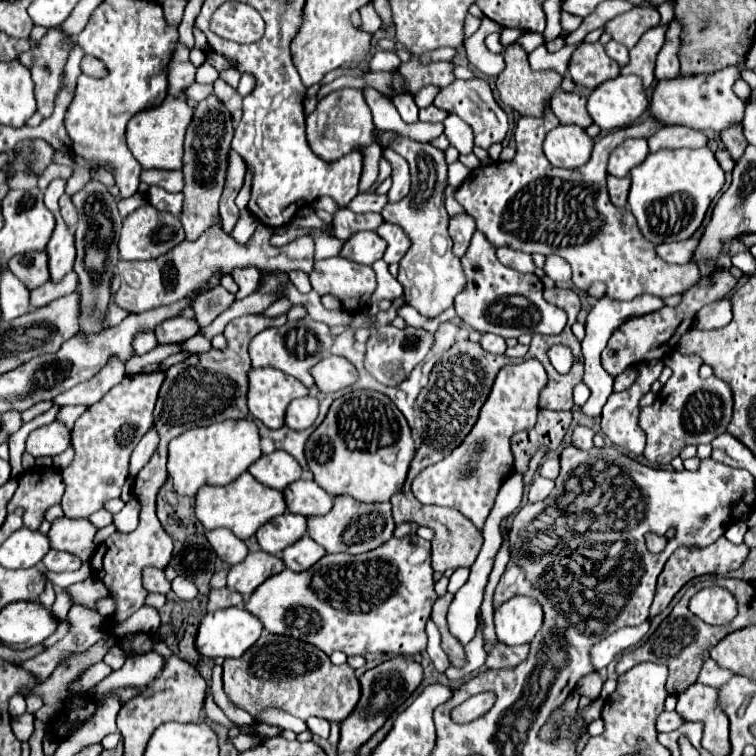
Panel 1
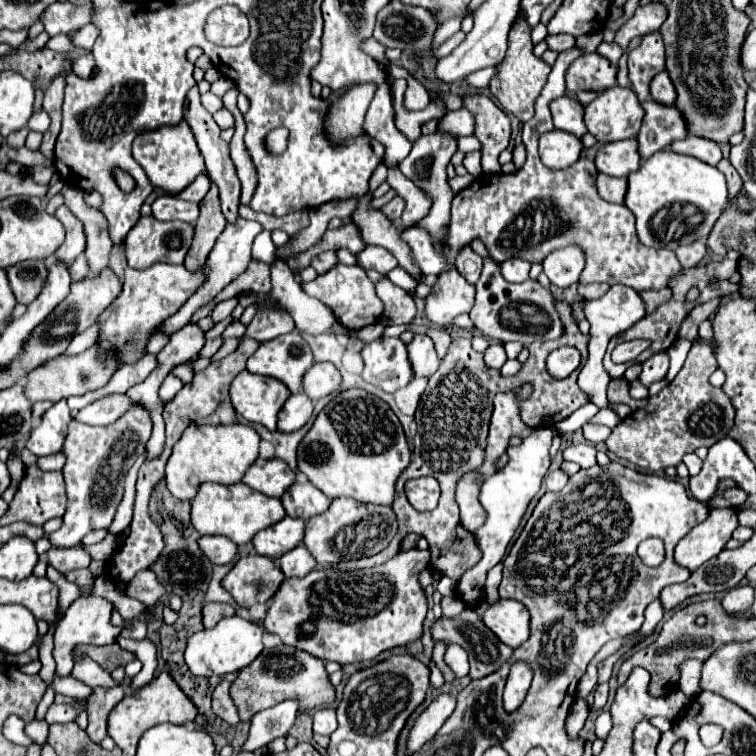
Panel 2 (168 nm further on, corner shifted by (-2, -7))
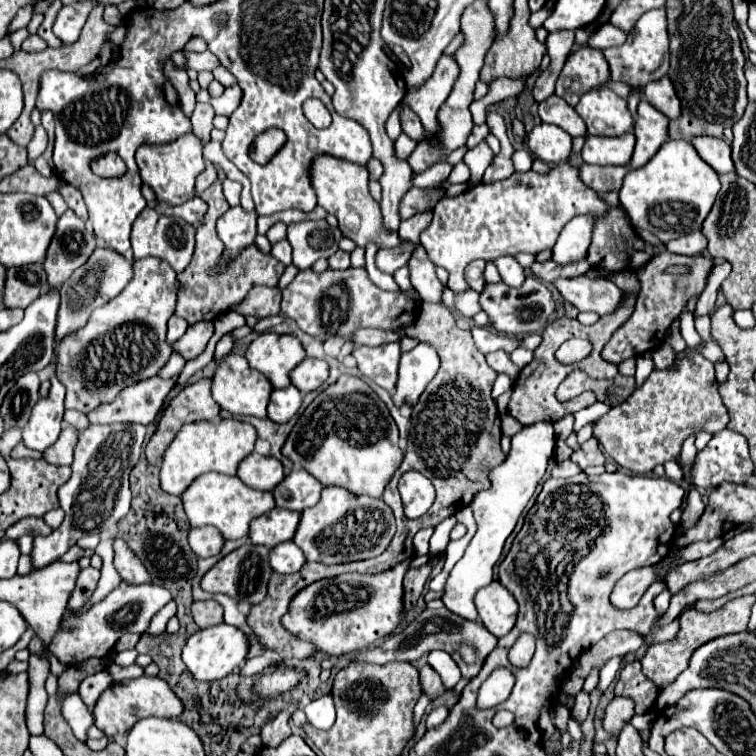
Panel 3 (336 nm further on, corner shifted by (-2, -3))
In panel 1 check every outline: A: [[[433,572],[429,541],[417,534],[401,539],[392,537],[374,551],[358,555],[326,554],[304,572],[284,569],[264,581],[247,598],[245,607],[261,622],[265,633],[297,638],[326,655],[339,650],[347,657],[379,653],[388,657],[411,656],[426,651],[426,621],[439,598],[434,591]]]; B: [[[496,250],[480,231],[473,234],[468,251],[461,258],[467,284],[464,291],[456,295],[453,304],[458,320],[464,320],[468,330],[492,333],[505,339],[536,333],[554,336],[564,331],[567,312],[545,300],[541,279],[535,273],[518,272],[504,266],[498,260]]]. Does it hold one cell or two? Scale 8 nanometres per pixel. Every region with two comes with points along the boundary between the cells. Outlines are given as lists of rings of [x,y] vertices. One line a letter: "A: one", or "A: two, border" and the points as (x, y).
A: one
B: one

